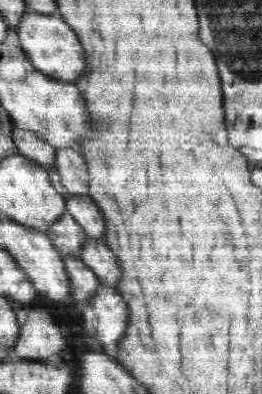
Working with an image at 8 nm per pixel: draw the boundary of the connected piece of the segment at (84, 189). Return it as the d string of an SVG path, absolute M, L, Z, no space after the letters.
M56 147L56 152L54 164L65 189L71 195L87 196L90 178L83 156L73 147Z

